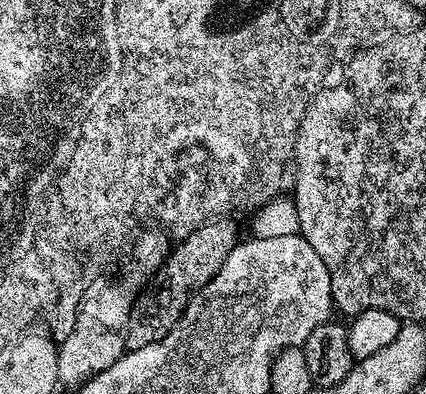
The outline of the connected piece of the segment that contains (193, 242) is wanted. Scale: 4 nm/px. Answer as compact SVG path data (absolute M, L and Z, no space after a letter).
M213 218L205 220L197 228L191 229L180 245L173 247L164 258L164 263L155 269L152 285L145 287L136 297L132 305L132 313L128 316L128 326L124 330L124 346L127 351L142 350L142 346L150 346L158 342L182 318L186 306L192 296L205 288L222 270L222 262L230 254L230 250L238 243L236 224L232 218Z

